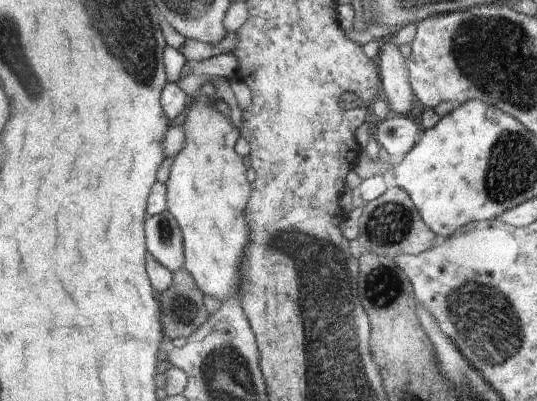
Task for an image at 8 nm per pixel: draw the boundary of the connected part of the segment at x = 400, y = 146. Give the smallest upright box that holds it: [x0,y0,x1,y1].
[373,114,422,160]

